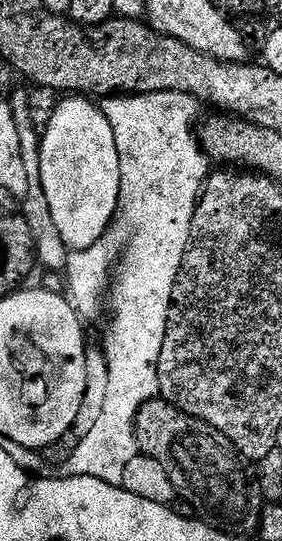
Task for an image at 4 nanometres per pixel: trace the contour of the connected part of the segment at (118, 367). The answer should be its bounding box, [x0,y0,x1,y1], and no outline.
[61,91,209,485]

